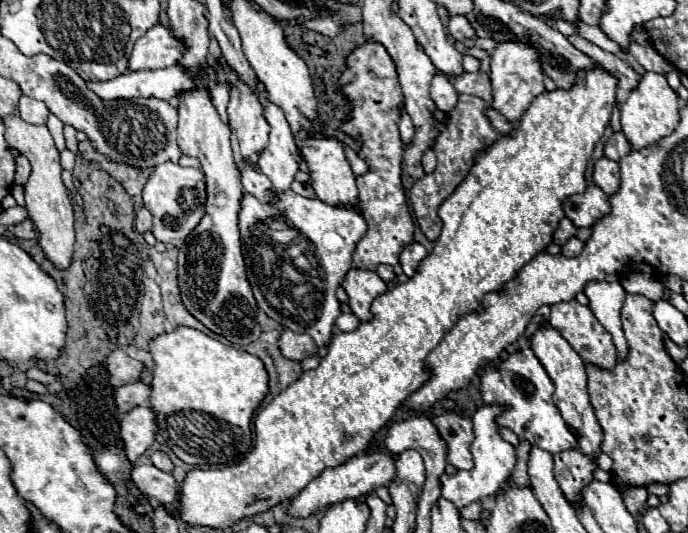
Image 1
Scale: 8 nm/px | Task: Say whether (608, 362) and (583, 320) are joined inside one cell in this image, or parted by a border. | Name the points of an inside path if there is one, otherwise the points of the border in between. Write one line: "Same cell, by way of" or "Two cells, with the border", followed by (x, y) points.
Same cell, by way of (606, 362)

